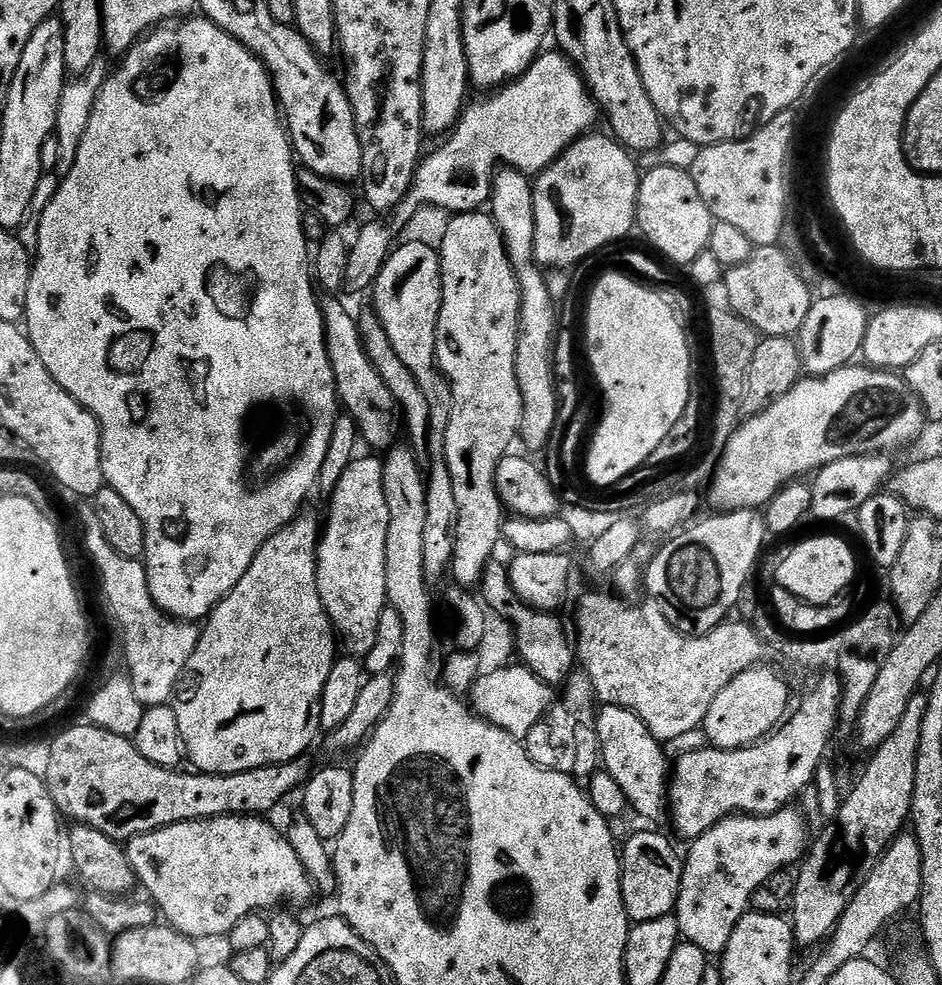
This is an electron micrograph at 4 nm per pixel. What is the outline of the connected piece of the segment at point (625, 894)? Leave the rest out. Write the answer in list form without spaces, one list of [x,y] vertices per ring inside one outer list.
[[[636,832],[629,838],[625,844],[622,844],[622,855],[620,856],[620,889],[622,890],[622,902],[624,909],[632,924],[641,924],[642,922],[654,922],[654,918],[662,918],[663,916],[673,915],[676,911],[676,903],[678,902],[678,890],[682,886],[682,870],[684,862],[681,853],[676,853],[676,848],[663,836],[660,832]]]

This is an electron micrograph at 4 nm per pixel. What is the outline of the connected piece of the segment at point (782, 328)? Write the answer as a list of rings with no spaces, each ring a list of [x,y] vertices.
[[[760,246],[752,257],[738,266],[727,269],[722,276],[724,292],[728,295],[727,307],[746,322],[756,327],[761,337],[795,337],[806,314],[810,314],[814,295],[794,268],[780,246]]]

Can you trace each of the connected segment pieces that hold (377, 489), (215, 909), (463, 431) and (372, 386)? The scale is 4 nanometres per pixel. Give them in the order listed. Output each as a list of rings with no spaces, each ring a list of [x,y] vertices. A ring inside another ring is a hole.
[[[355,457],[330,495],[328,522],[317,545],[316,577],[319,597],[331,618],[343,651],[365,659],[378,636],[378,622],[387,607],[386,535],[390,510],[386,503],[383,461]]]
[[[215,816],[209,820],[187,820],[135,836],[127,841],[129,866],[136,875],[139,887],[149,892],[151,903],[169,925],[191,940],[203,942],[211,936],[227,937],[232,928],[247,916],[259,913],[260,908],[276,910],[285,905],[300,904],[314,893],[308,872],[298,862],[294,846],[267,819],[255,816]]]
[[[483,211],[462,212],[451,217],[446,227],[440,248],[440,277],[442,278],[442,310],[438,318],[438,334],[436,335],[436,362],[448,383],[452,386],[452,409],[448,425],[444,431],[444,461],[450,474],[450,482],[454,482],[454,503],[458,506],[458,522],[456,523],[456,549],[452,555],[452,566],[450,576],[457,585],[476,586],[484,579],[484,571],[489,566],[496,547],[502,544],[502,523],[506,516],[506,509],[499,498],[495,486],[495,472],[498,470],[499,462],[504,456],[509,455],[508,448],[517,439],[522,422],[522,394],[518,390],[518,378],[514,374],[514,354],[516,353],[516,339],[518,338],[518,318],[520,317],[520,291],[514,270],[510,266],[508,256],[504,252],[504,240],[492,221],[491,215]]]
[[[328,294],[320,300],[320,312],[324,316],[324,341],[334,370],[336,392],[345,413],[353,416],[359,439],[372,448],[387,449],[393,443],[392,423],[398,420],[398,405],[390,394],[386,382],[382,382],[374,362],[362,346],[360,325],[355,315],[348,313],[348,308],[335,295]],[[388,444],[388,445],[387,445]]]

